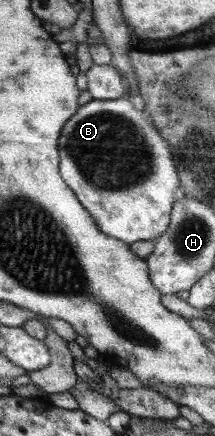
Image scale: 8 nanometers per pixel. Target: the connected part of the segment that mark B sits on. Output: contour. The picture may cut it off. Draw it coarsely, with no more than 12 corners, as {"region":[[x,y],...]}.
{"region":[[128,97],[82,105],[58,172],[104,235],[155,243],[180,187]]}

